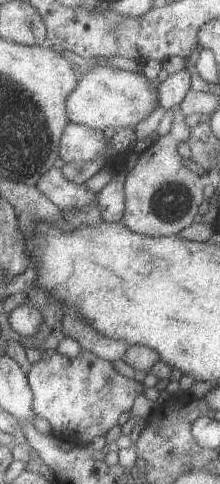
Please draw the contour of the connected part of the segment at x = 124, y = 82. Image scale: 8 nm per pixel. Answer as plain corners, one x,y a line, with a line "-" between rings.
95,66
88,69
67,102
71,122
86,124
95,130
103,130
107,126
113,126
115,131
126,127
134,128
159,105
159,94
154,88
155,84
156,82
141,74
115,67

